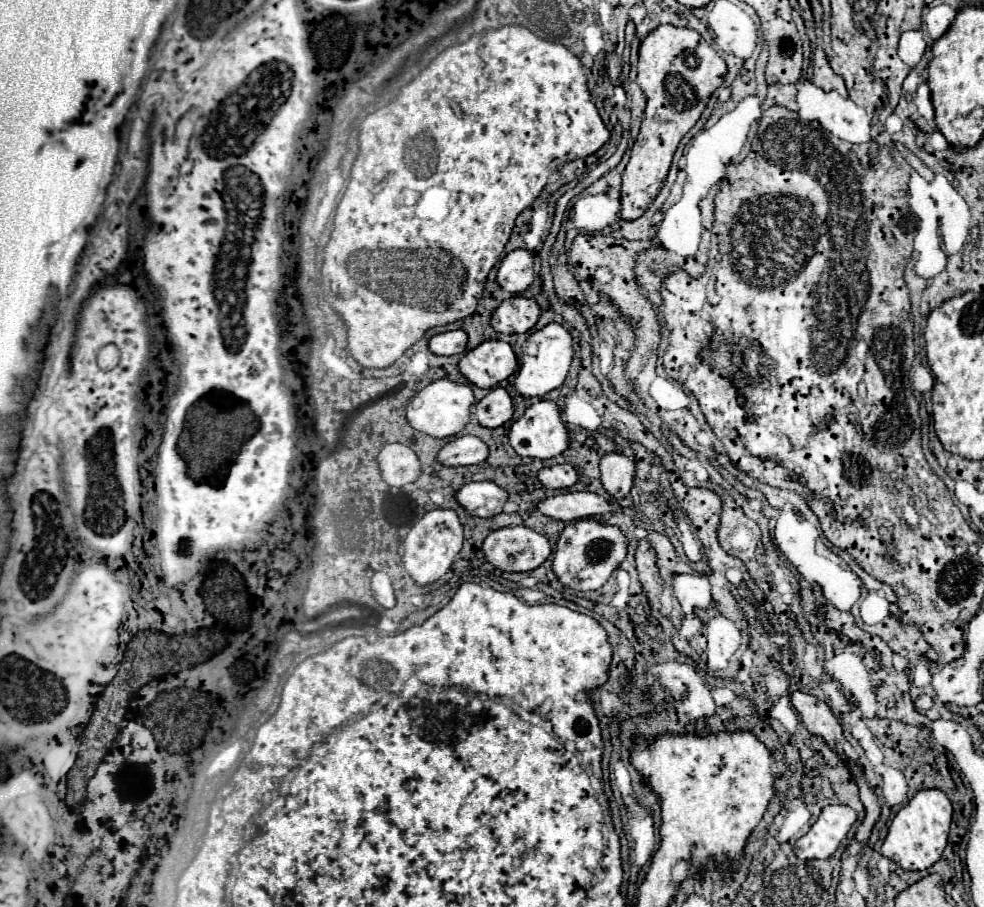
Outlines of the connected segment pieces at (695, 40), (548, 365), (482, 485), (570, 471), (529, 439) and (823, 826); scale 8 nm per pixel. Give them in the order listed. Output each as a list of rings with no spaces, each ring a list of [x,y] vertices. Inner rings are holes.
[[[663,24],[641,42],[637,72],[637,84],[647,96],[647,110],[621,184],[621,218],[629,222],[641,218],[657,198],[681,138],[697,124],[709,96],[723,84],[727,66],[699,32]]]
[[[551,322],[545,328],[533,332],[523,346],[523,358],[515,378],[515,390],[525,398],[535,398],[559,388],[565,382],[573,354],[573,338],[561,324]]]
[[[469,482],[457,492],[457,502],[477,518],[491,518],[503,512],[509,494],[495,482]]]
[[[557,464],[539,470],[539,480],[547,488],[569,488],[577,484],[577,470],[571,464]]]
[[[541,400],[541,402],[531,404],[525,410],[525,414],[511,424],[509,442],[511,442],[513,450],[523,458],[547,460],[547,458],[563,454],[569,448],[569,430],[565,426],[565,422],[561,420],[559,406],[555,402],[551,402],[551,400]]]
[[[827,806],[811,826],[811,830],[795,842],[795,856],[801,860],[831,858],[839,844],[845,840],[855,820],[857,814],[849,806]]]

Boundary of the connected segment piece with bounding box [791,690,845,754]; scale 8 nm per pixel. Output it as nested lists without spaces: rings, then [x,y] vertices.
[[[793,692],[791,694],[791,702],[795,706],[795,710],[799,712],[805,728],[811,732],[811,734],[817,734],[821,736],[829,748],[833,748],[835,752],[843,754],[841,748],[843,748],[843,742],[845,742],[845,736],[843,736],[843,726],[841,722],[835,718],[835,714],[831,712],[831,708],[811,696],[811,694],[803,694],[803,692]]]

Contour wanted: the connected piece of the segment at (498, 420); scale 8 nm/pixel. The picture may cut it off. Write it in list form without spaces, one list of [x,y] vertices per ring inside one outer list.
[[[495,386],[489,390],[489,394],[473,406],[473,416],[477,422],[485,428],[497,428],[503,426],[513,418],[513,400],[509,392],[501,386]]]

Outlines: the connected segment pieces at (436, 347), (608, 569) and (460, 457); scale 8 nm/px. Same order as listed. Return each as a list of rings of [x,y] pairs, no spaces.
[[[463,330],[443,332],[443,334],[437,334],[429,340],[429,350],[439,356],[463,354],[465,348],[467,348],[467,334]]]
[[[585,518],[569,524],[561,532],[561,538],[557,542],[557,550],[553,556],[553,572],[561,584],[573,590],[597,590],[607,582],[613,570],[619,568],[625,556],[627,556],[627,538],[619,526]]]
[[[461,436],[451,440],[437,456],[443,466],[469,466],[481,464],[489,456],[487,444],[477,436]]]

